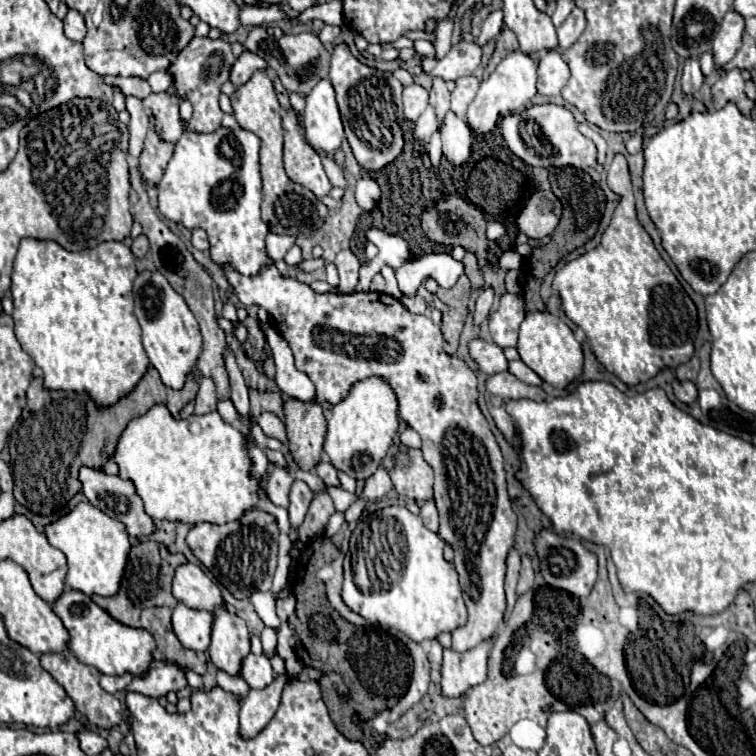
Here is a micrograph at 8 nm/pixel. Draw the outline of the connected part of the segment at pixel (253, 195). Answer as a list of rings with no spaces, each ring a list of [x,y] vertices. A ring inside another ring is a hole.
[[[236,126],[234,130],[220,128],[207,134],[184,132],[174,144],[174,154],[166,164],[164,176],[158,184],[160,214],[184,228],[204,228],[208,232],[212,260],[216,264],[232,264],[236,266],[236,270],[240,270],[240,274],[258,274],[264,264],[274,264],[264,250],[268,226],[260,218],[262,180],[258,168],[258,150],[260,138],[240,126]]]

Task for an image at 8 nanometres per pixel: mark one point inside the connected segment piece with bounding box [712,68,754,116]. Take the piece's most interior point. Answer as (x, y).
(730, 87)

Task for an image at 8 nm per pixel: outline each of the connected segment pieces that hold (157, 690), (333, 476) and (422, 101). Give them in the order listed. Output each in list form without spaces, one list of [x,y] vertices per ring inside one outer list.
[[[164,664],[164,666],[152,668],[144,678],[136,676],[126,690],[148,694],[152,698],[160,698],[160,696],[166,696],[170,690],[178,692],[186,686],[188,686],[188,682],[186,682],[184,668],[180,668],[176,664]]]
[[[326,458],[320,462],[320,466],[316,466],[316,474],[322,478],[322,482],[326,486],[340,486],[338,472],[336,472],[336,468]]]
[[[410,84],[404,88],[404,116],[408,120],[418,120],[418,116],[426,110],[428,106],[428,92],[418,86]]]

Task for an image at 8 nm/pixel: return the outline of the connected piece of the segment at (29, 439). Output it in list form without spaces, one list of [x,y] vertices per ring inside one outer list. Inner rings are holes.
[[[150,368],[146,376],[138,382],[134,392],[118,400],[114,406],[100,410],[88,394],[44,390],[42,378],[34,378],[26,392],[22,422],[16,428],[18,444],[10,446],[16,502],[40,516],[58,512],[82,488],[78,480],[78,470],[82,466],[102,470],[106,460],[114,456],[118,438],[130,420],[146,414],[154,404],[164,404],[172,414],[178,414],[196,396],[196,390],[198,382],[194,380],[194,376],[188,378],[184,390],[168,390],[160,382],[156,370]],[[48,458],[52,462],[52,468],[48,468]]]

